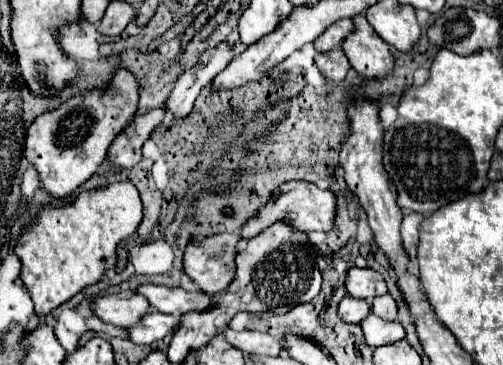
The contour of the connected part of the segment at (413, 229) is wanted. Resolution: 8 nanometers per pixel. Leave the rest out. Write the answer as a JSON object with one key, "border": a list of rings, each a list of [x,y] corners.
{"border":[[[409,213],[405,215],[403,223],[401,223],[401,237],[403,237],[403,247],[409,253],[411,259],[417,257],[417,243],[419,243],[419,225],[425,219],[425,215],[417,215],[417,213]]]}

